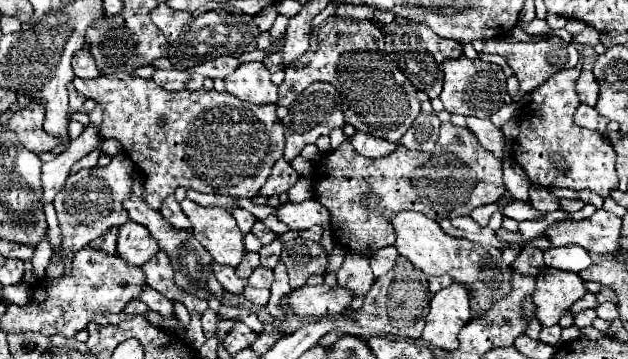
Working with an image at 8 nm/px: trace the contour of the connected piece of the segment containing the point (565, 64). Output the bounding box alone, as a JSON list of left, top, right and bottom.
[482,36,579,94]

